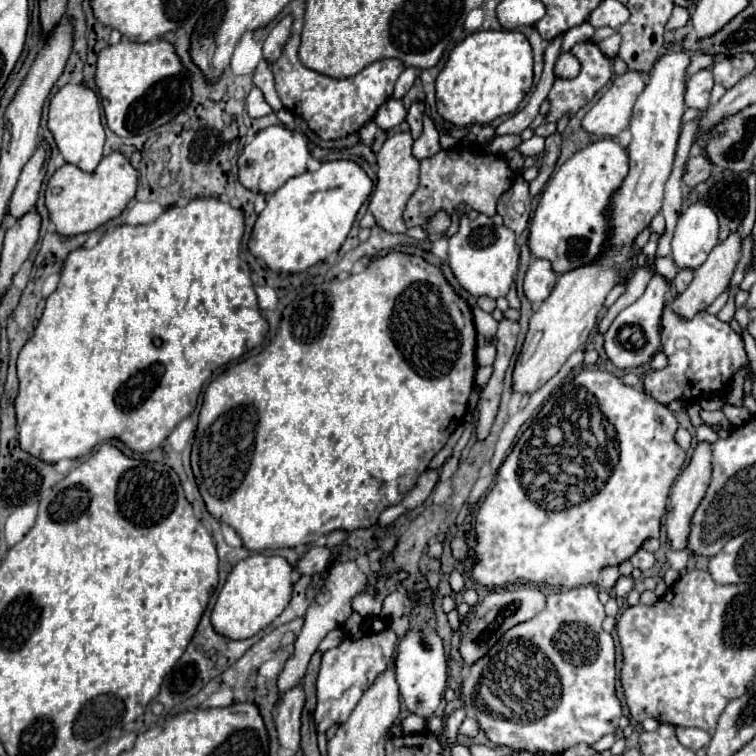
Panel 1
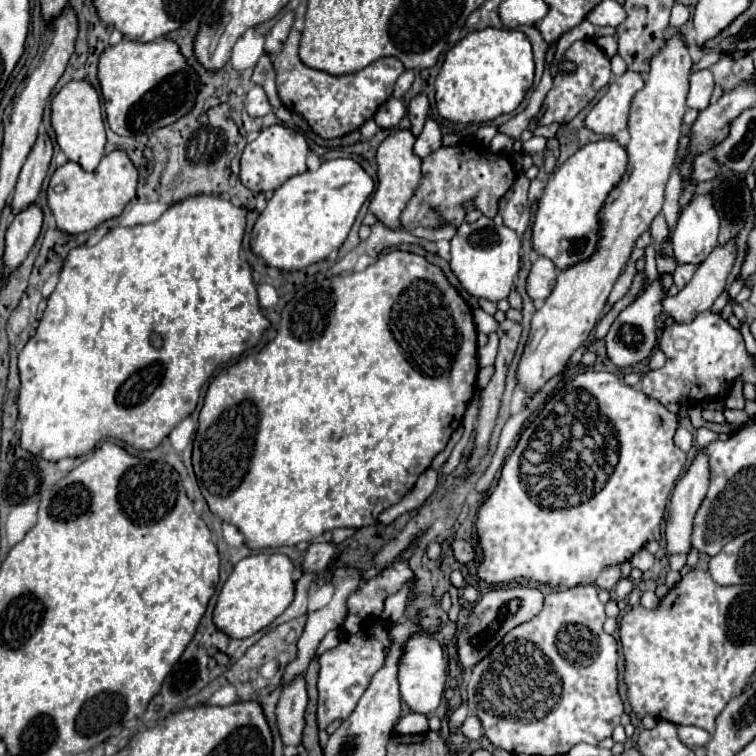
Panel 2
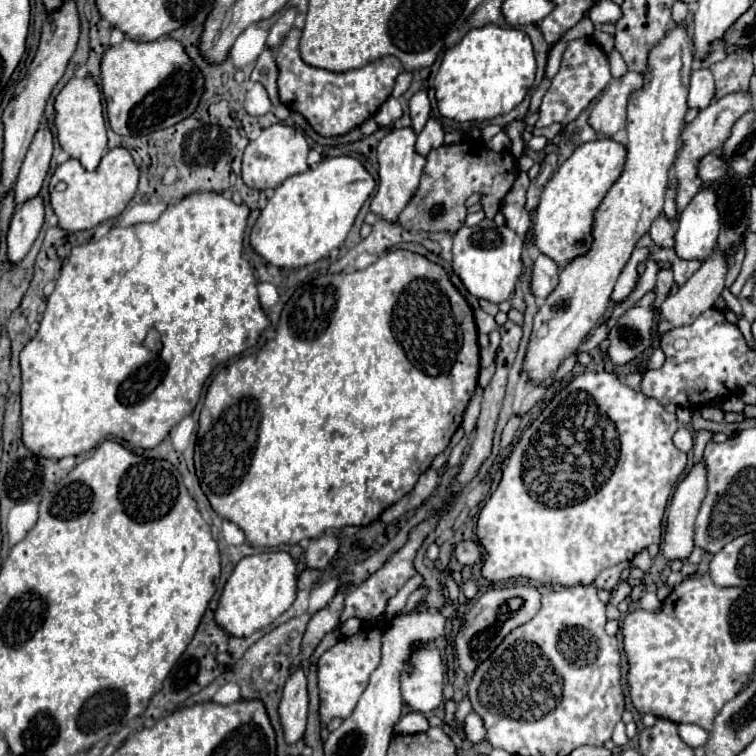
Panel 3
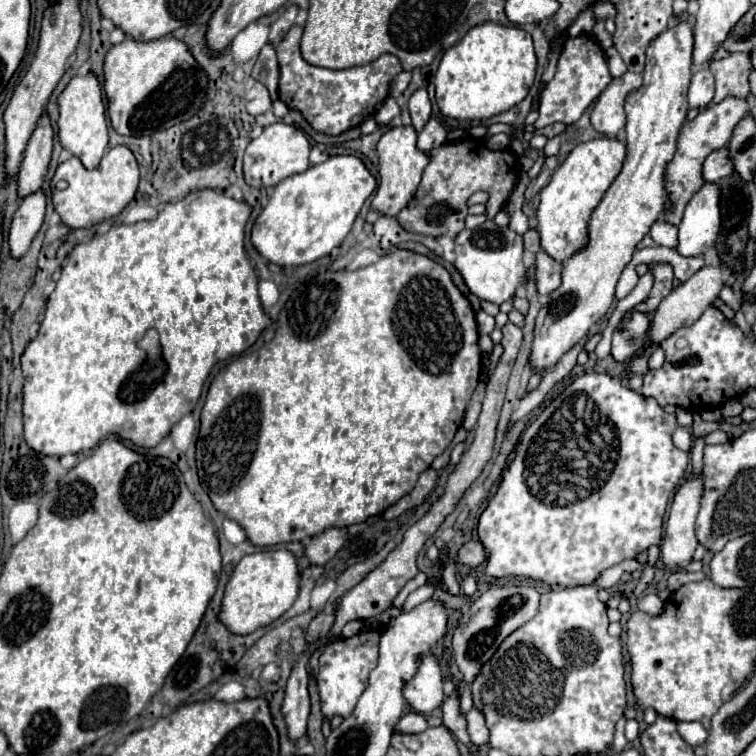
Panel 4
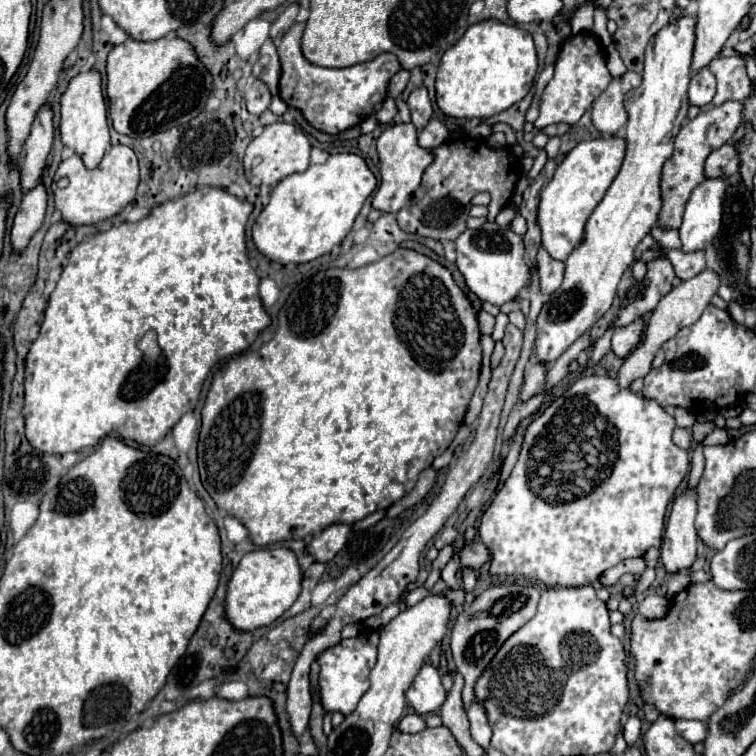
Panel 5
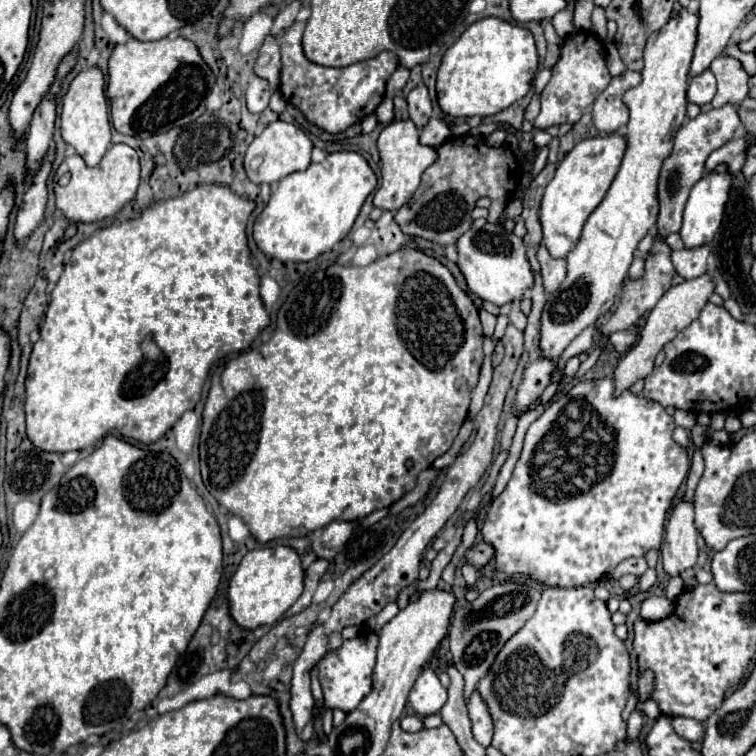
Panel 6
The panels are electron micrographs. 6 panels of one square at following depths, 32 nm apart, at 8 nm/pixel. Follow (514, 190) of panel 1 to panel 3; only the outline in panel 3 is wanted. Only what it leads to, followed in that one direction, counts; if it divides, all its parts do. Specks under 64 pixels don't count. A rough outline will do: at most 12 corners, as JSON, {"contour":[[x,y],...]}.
{"contour":[[520,172],[504,196],[500,212],[518,236],[530,228],[526,190],[530,178]]}

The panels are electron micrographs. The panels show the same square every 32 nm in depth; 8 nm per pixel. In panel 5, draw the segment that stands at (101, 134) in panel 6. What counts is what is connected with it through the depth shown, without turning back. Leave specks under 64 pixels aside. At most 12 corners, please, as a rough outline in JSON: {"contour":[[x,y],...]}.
{"contour":[[96,70],[60,96],[60,140],[86,168],[110,148]]}

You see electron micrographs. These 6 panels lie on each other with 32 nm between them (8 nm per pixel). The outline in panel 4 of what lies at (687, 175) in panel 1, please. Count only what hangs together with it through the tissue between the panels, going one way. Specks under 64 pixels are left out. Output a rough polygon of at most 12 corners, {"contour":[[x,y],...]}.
{"contour":[[728,150],[702,162],[702,178],[716,182],[734,172]]}

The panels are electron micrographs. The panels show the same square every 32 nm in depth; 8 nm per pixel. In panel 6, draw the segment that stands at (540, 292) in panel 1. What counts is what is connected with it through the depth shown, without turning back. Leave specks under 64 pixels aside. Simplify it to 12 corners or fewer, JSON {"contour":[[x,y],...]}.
{"contour":[[538,248],[538,262],[546,292],[558,290],[566,272],[564,260]]}

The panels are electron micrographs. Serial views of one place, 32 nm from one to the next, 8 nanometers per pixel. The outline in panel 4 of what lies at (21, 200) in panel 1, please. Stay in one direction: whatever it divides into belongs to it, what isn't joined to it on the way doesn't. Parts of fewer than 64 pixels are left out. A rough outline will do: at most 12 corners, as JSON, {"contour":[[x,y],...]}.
{"contour":[[40,118],[28,142],[18,198],[42,188],[52,156],[52,126]]}

